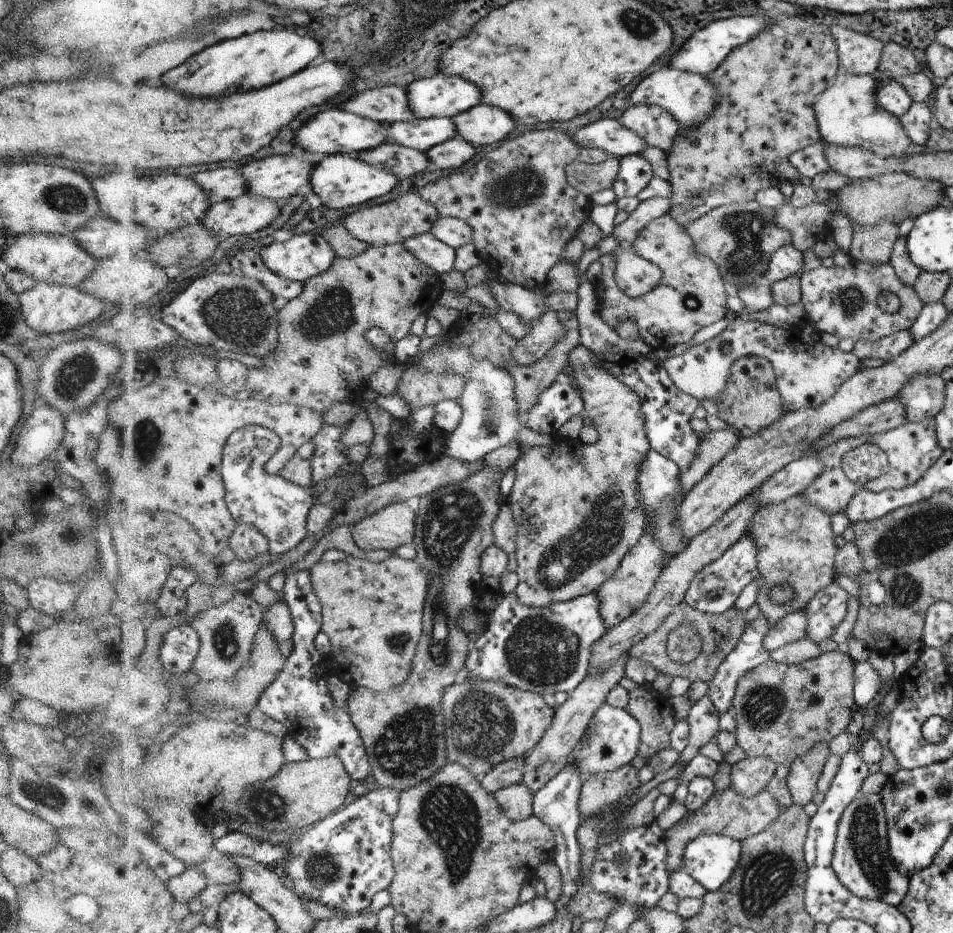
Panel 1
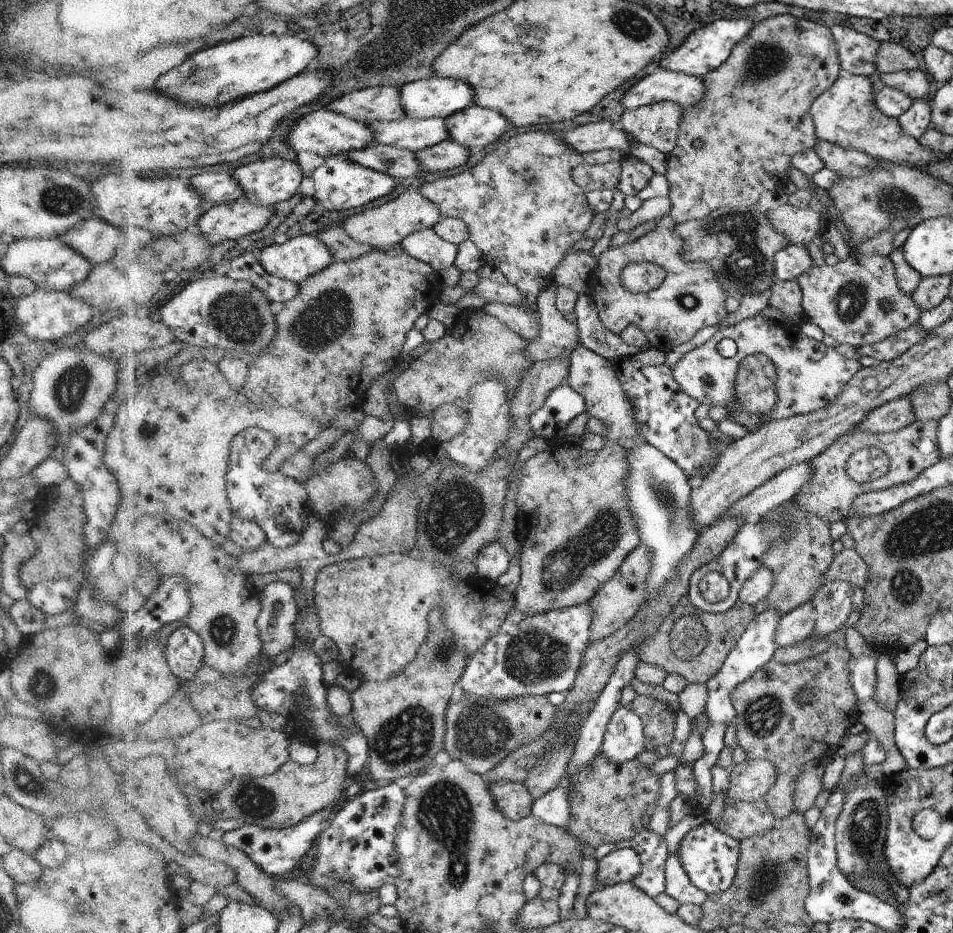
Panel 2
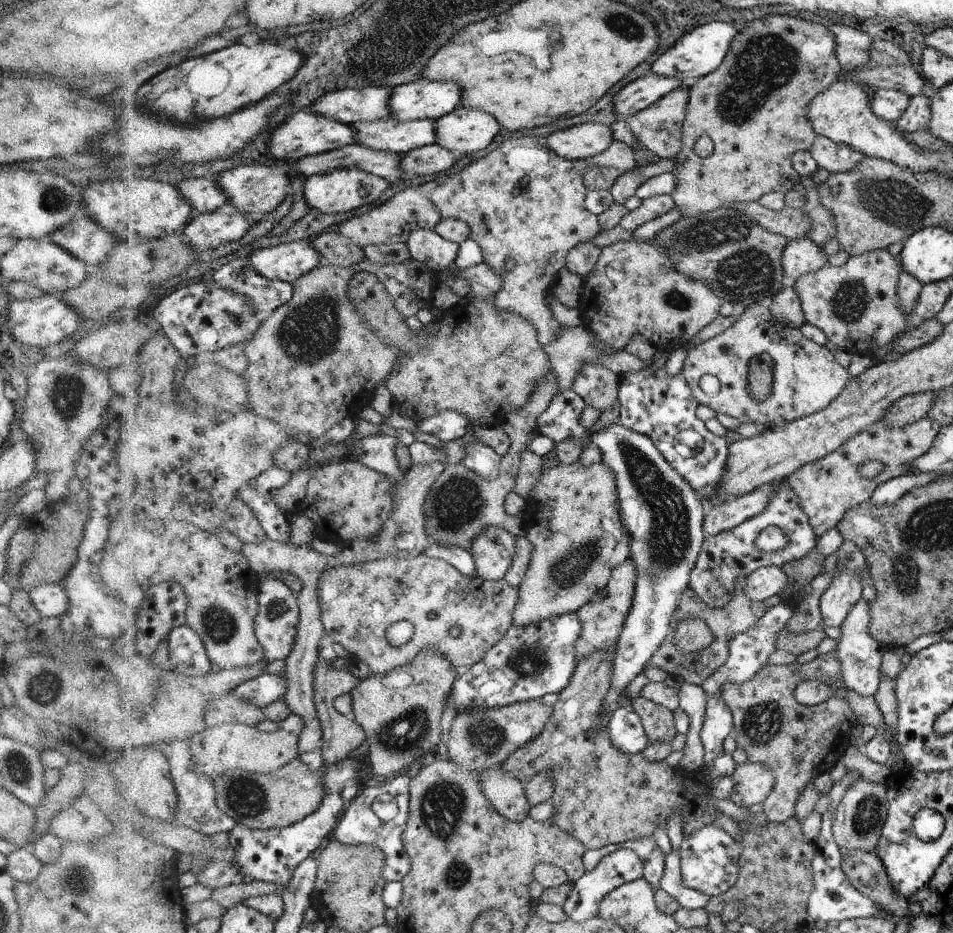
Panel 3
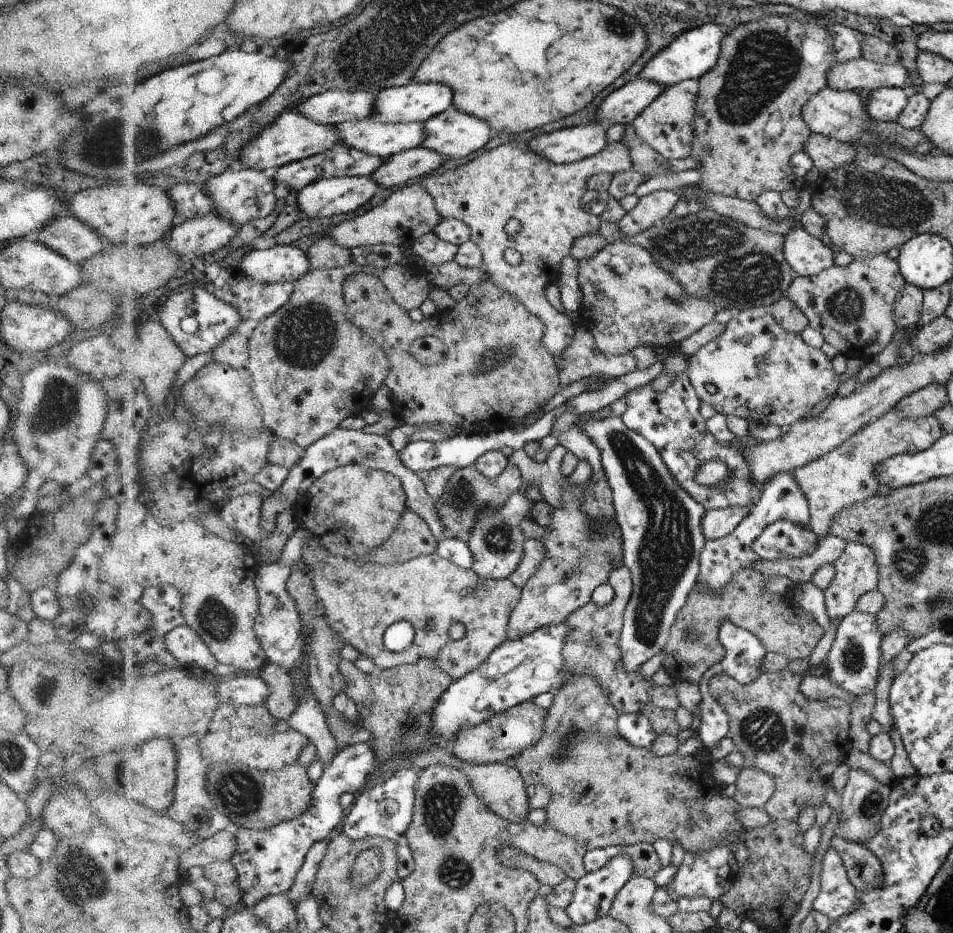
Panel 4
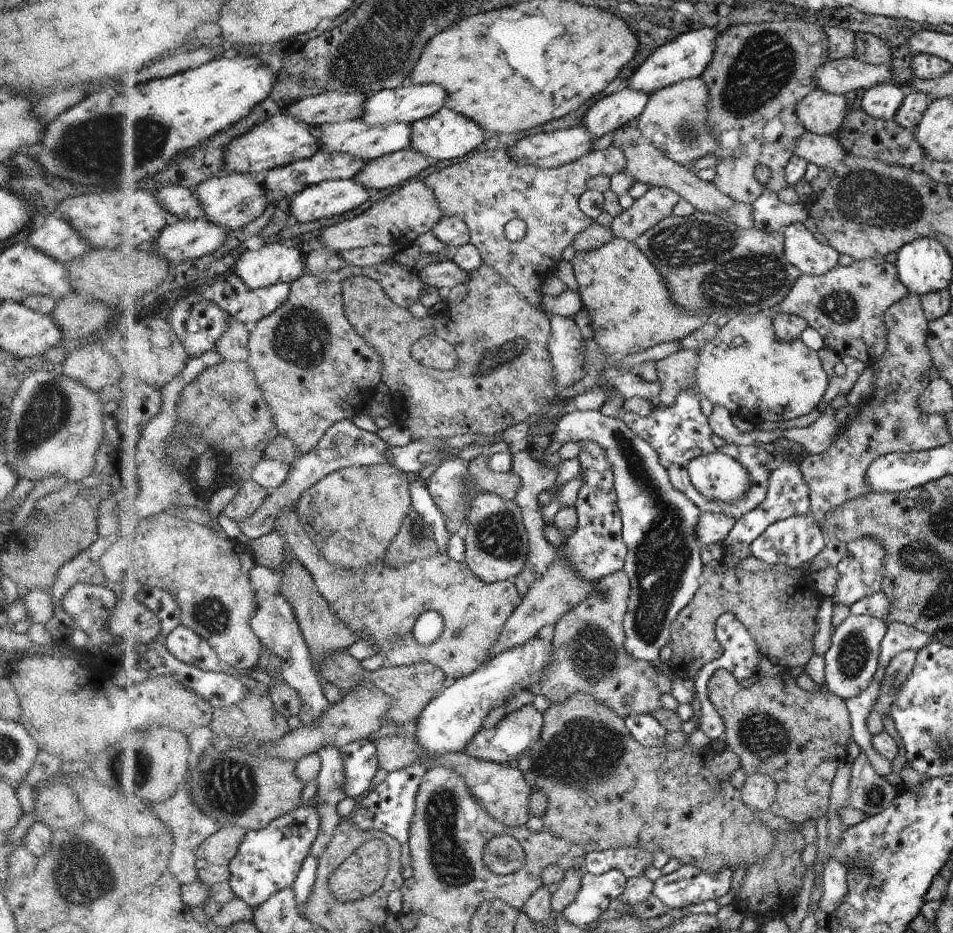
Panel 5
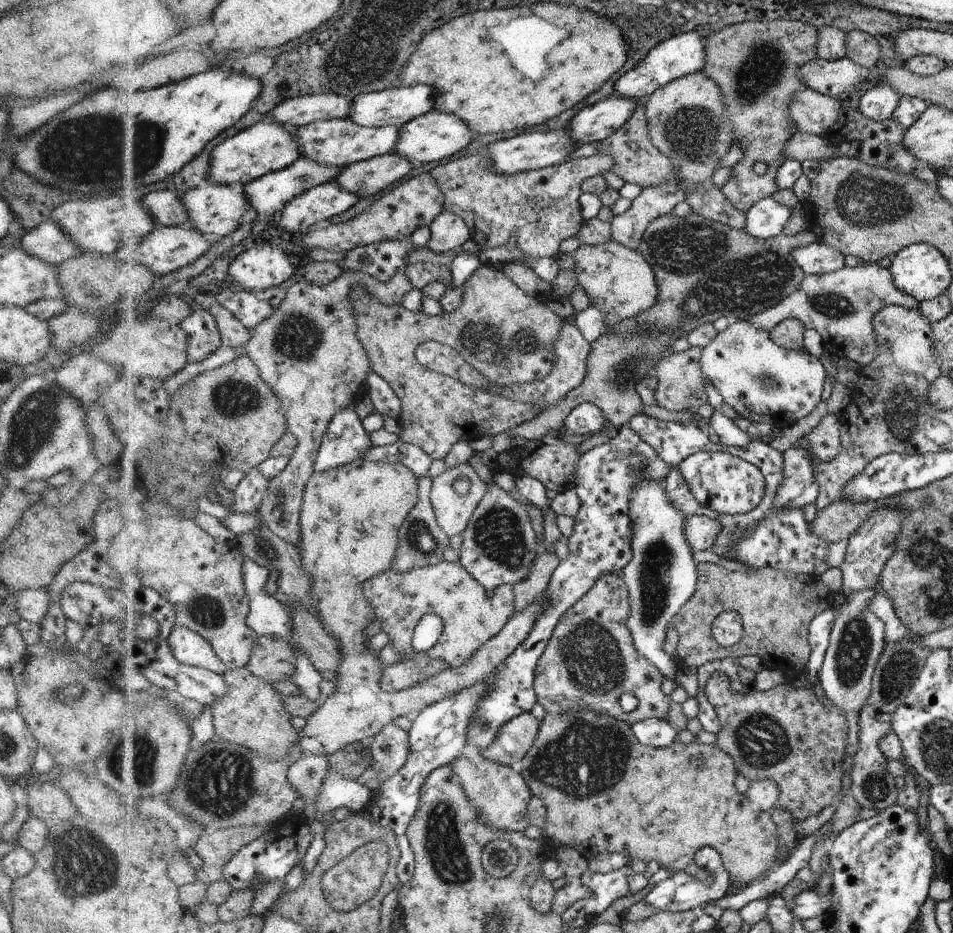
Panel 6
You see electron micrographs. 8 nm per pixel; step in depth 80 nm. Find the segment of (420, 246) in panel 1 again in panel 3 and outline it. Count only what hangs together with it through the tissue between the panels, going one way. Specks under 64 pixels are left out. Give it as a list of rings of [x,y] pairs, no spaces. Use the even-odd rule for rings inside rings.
[[[417,230],[407,240],[410,254],[416,261],[423,262],[434,272],[455,265],[459,244],[442,238],[435,230]]]

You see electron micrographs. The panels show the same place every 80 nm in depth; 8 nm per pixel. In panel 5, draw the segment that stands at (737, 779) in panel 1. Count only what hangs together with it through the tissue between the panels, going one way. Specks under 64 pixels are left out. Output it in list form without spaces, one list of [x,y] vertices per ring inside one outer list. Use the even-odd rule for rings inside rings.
[[[748,775],[744,786],[738,791],[743,801],[753,810],[770,810],[776,800],[776,782],[768,775]]]

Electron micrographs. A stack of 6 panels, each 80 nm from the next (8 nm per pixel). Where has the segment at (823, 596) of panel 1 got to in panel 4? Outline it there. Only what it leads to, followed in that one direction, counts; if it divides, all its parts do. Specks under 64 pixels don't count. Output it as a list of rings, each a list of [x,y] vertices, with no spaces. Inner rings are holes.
[[[848,544],[842,556],[833,564],[836,569],[834,580],[824,591],[825,607],[830,620],[842,618],[854,610],[859,598],[868,591],[877,592],[880,572],[877,554],[872,547],[864,544]]]

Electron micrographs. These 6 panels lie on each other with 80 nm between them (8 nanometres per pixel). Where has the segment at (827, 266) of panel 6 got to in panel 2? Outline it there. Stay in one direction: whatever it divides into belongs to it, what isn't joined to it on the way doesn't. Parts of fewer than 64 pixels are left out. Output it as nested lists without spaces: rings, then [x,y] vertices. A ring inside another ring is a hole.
[[[789,244],[776,255],[775,278],[776,280],[798,279],[803,272],[812,268],[812,258],[806,245]]]

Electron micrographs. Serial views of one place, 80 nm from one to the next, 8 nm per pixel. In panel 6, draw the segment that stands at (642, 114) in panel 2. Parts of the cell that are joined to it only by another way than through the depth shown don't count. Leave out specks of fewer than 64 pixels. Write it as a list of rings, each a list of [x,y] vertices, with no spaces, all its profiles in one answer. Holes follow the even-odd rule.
[[[702,70],[673,80],[646,98],[645,117],[648,134],[654,145],[660,148],[675,166],[677,180],[683,181],[690,189],[699,185],[716,186],[712,181],[712,173],[721,167],[719,161],[735,142],[735,128],[731,123],[731,116],[727,113],[724,95],[719,84]]]

